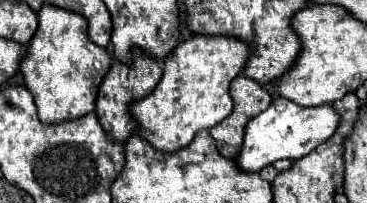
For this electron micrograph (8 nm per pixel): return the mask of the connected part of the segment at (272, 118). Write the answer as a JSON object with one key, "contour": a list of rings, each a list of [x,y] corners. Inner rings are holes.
{"contour":[[[275,97],[271,105],[259,113],[255,119],[249,121],[243,149],[237,157],[237,165],[243,171],[261,171],[265,165],[271,165],[277,159],[291,159],[297,161],[311,153],[317,145],[325,143],[335,129],[339,127],[339,113],[333,105],[319,105],[319,107],[301,107],[285,97]]]}

